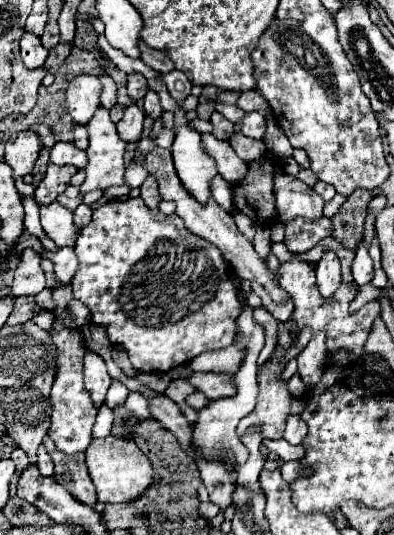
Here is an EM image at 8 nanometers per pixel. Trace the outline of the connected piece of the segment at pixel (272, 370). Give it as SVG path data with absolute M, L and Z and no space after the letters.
M275 351L275 357L259 369L257 407L245 419L245 423L239 423L237 427L239 437L243 437L247 429L255 427L255 421L263 439L283 437L285 419L291 409L291 393L287 385L279 381L279 373L283 371L283 365L279 365L279 361L283 355L285 351Z

